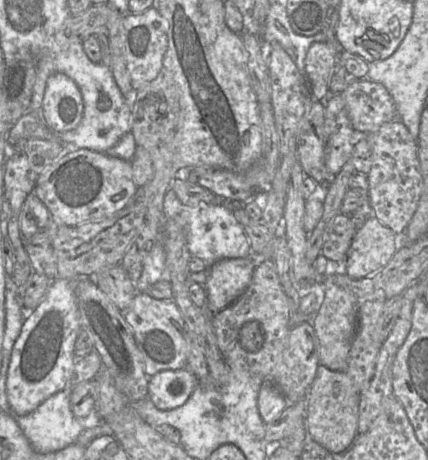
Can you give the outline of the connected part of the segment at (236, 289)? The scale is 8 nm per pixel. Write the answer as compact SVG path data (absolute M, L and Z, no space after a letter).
M252 257L216 261L209 269L204 286L206 306L217 313L233 303L250 285L256 262Z

